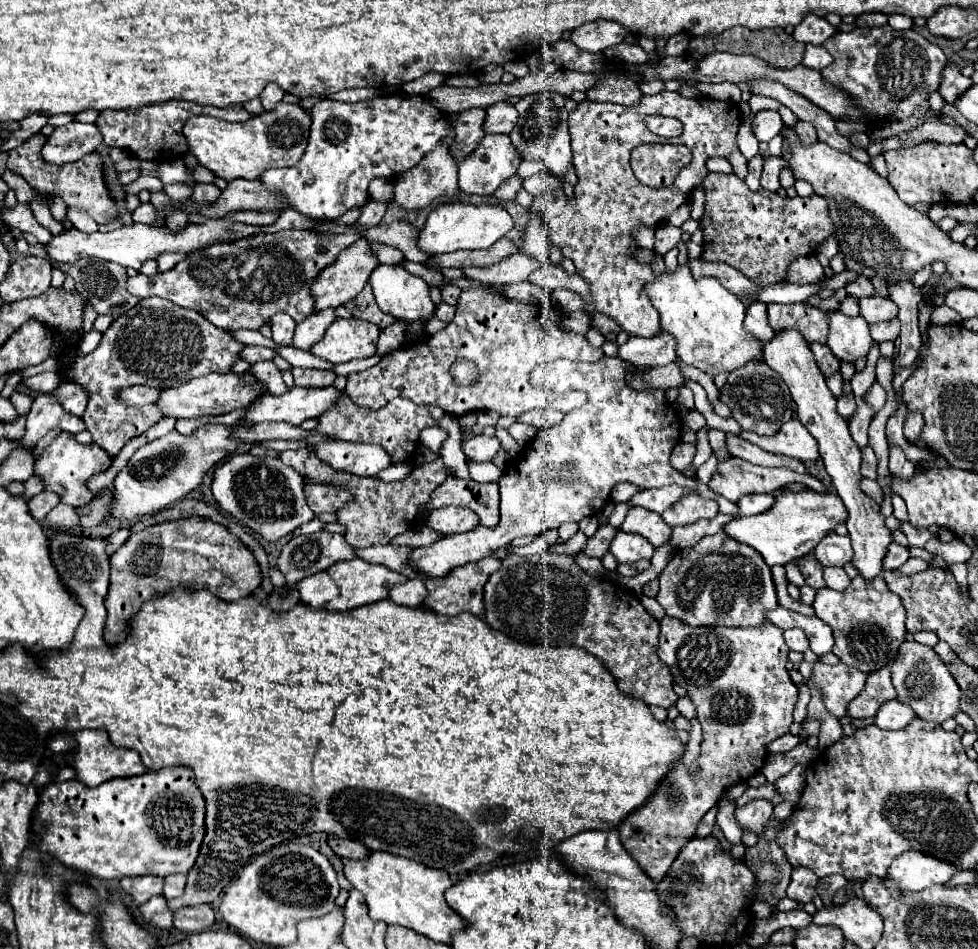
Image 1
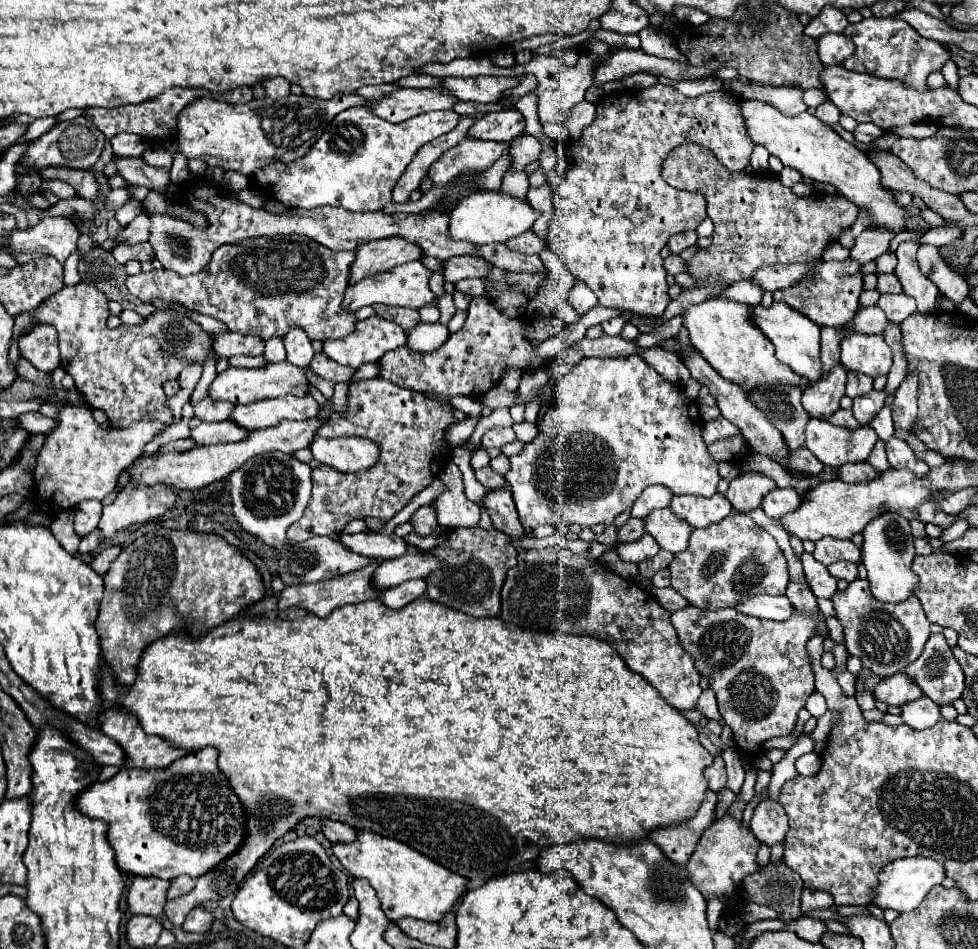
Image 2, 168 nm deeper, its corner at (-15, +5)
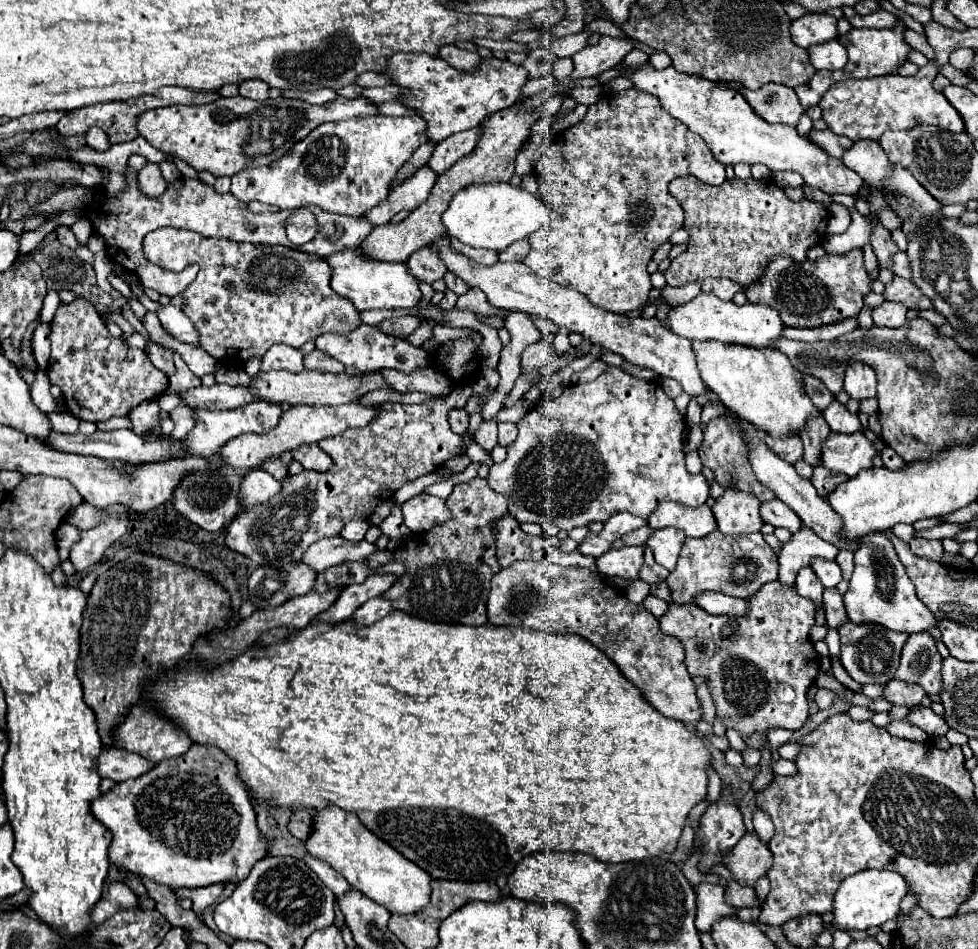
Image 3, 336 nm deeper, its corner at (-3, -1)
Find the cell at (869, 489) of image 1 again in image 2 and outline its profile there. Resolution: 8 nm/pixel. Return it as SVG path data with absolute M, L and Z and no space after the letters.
M860 461L860 463L848 463L848 465L842 465L840 467L840 473L838 477L842 481L848 481L848 483L870 483L872 479L876 479L880 473L874 471L874 467L866 461Z

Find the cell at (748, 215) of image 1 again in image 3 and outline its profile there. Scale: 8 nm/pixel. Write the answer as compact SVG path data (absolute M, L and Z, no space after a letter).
M678 177L670 183L670 193L682 205L684 229L690 233L688 249L664 273L672 287L706 277L726 277L746 287L762 275L764 265L774 255L788 255L802 263L808 249L826 237L828 209L808 199L790 201L772 177L760 181L738 181L734 177L718 187L706 185L696 177Z

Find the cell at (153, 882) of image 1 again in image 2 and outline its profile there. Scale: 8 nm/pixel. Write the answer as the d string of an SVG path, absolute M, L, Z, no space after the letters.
M134 877L128 889L128 909L134 915L162 915L170 883L156 877Z

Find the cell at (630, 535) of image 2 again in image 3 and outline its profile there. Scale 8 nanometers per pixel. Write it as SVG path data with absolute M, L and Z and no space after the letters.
M644 525L644 527L636 529L636 531L626 533L626 535L622 537L622 541L624 541L624 545L644 545L650 535L652 535L652 529L650 529L648 525Z

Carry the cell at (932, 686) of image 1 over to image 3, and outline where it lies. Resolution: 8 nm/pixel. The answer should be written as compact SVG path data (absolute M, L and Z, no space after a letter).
M930 633L910 635L902 647L900 667L896 677L908 683L918 683L928 695L938 695L942 687L942 657Z

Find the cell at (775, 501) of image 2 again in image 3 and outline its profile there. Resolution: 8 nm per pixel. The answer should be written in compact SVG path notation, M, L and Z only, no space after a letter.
M778 499L768 501L768 503L762 503L760 513L762 513L764 523L770 523L774 527L786 527L792 533L802 527L800 517L786 503L780 503Z

